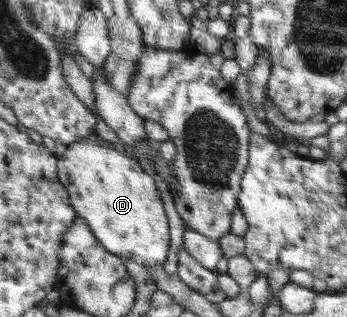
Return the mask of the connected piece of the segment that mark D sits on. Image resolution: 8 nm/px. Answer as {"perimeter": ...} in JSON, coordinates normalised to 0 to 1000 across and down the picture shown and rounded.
{"perimeter":[[[222,442],[179,461],[164,492],[164,552],[199,615],[199,634],[225,678],[245,691],[280,763],[352,820],[378,820],[421,842],[467,836],[490,785],[481,675],[447,568],[406,530],[401,505],[337,461],[297,461],[268,442]]]}

